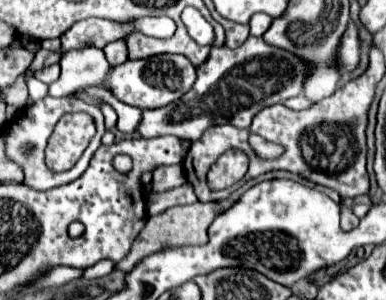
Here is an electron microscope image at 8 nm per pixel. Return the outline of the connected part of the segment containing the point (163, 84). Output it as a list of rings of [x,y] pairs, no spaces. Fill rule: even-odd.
[[[89,46],[85,50],[67,50],[61,56],[59,64],[61,64],[61,76],[57,82],[49,86],[51,96],[59,98],[75,94],[87,86],[103,86],[117,100],[141,110],[161,108],[169,102],[175,102],[185,92],[189,92],[195,82],[195,66],[185,56],[179,54],[159,54],[145,60],[127,60],[121,66],[111,66],[103,50]]]

